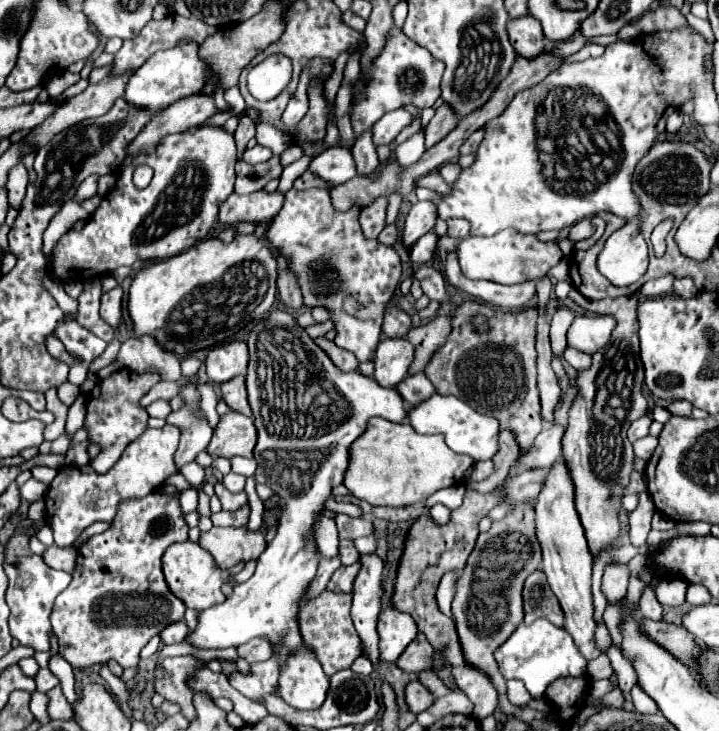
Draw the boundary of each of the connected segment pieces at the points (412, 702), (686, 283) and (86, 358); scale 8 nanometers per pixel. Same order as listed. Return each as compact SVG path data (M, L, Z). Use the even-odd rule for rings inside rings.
M415 679L415 681L411 681L411 683L407 685L405 697L407 697L409 709L411 709L415 715L419 715L421 711L429 709L429 707L433 705L433 701L435 701L433 693L431 693L419 679Z
M691 277L677 278L673 284L673 293L676 296L689 299L696 295L698 290Z
M77 321L61 323L55 329L55 335L63 341L67 353L71 357L83 361L85 365L91 365L97 357L101 357L101 353L107 347L107 343L103 339L99 339L97 335L93 335L91 331L81 327Z

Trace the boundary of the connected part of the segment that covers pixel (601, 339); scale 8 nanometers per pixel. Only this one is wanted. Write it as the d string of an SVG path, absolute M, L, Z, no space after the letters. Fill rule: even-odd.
M579 315L579 317L575 317L573 325L567 331L567 343L573 349L589 345L589 349L585 349L581 353L593 355L609 341L613 327L615 327L615 319L609 315L603 315L603 317Z

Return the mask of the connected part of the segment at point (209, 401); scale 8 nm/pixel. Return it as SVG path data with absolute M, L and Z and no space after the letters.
M198 384L197 389L200 393L200 407L205 411L209 425L215 429L219 422L220 415L216 411L218 398L213 388L208 384Z

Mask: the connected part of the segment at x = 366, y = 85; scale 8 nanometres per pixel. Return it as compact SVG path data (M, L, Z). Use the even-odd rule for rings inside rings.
M393 27L387 33L385 45L381 49L381 53L371 61L371 65L367 69L361 69L357 83L351 89L351 125L353 125L353 133L355 139L359 135L363 135L365 131L371 129L371 125L383 117L387 111L405 107L405 105L413 105L419 111L433 107L433 103L439 99L439 83L443 77L443 61L431 57L431 53L427 53L427 49L419 47L415 41L411 41L407 35L403 35L401 29ZM407 69L415 69L421 75L421 87L405 91L399 89L399 77L407 71Z

